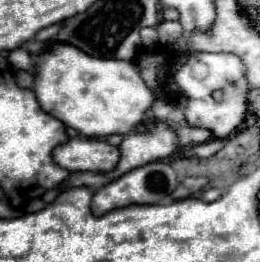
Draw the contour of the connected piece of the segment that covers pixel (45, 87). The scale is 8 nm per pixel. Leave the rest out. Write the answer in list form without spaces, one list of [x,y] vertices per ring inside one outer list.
[[[54,46],[50,54],[38,54],[34,94],[46,114],[84,136],[130,134],[146,118],[154,102],[152,90],[144,84],[134,62],[114,58],[90,58],[76,46]]]

